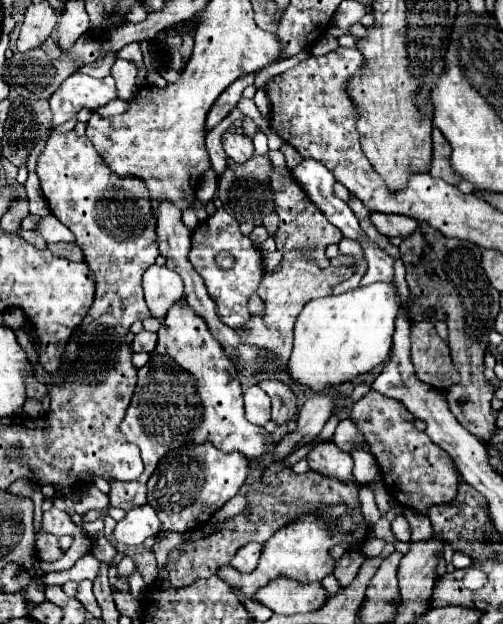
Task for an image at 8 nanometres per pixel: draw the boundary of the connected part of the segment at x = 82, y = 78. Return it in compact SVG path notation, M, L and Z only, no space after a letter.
M71 74L49 98L51 112L53 112L53 126L59 126L71 118L83 108L97 110L111 100L117 98L117 86L113 76L107 76L103 80L91 78L87 74Z

